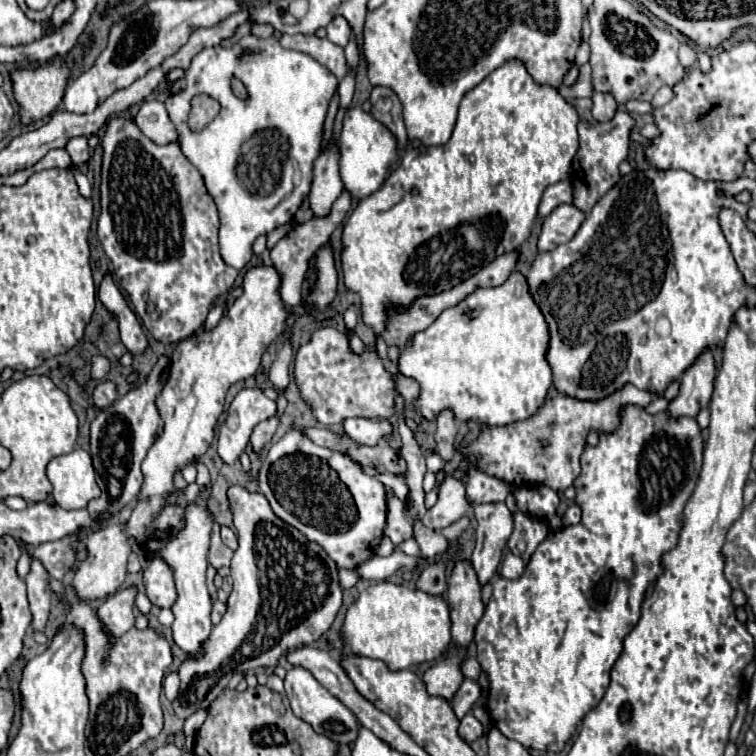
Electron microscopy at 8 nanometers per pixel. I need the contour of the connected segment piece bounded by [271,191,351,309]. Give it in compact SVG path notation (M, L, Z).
M343 191L337 201L333 203L331 207L331 213L325 215L325 217L313 217L305 223L297 223L273 249L271 249L271 261L273 265L277 267L277 271L281 273L281 279L283 279L283 285L281 285L281 297L285 301L285 305L291 309L293 305L299 305L301 301L301 289L303 289L303 283L307 279L307 273L309 273L309 267L311 267L311 259L315 255L315 251L329 241L331 233L341 225L341 221L347 217L351 209L351 197L347 191Z

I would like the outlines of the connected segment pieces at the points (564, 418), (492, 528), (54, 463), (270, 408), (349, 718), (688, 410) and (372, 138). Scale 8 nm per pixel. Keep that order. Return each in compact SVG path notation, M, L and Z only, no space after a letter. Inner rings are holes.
M631 383L623 385L621 389L599 401L581 401L567 395L557 397L547 401L533 417L525 421L481 431L479 437L467 449L463 449L463 455L469 453L477 455L479 471L499 477L501 481L507 481L511 485L543 483L553 491L563 493L581 473L579 457L581 451L585 449L585 439L589 431L591 429L595 429L597 433L613 431L613 427L617 427L619 409L625 403L647 407L653 399L657 399L657 393L637 389Z
M469 500L471 507L473 506L473 513L477 517L477 545L475 545L475 551L471 555L471 561L473 561L473 567L477 571L477 577L479 577L479 583L485 585L497 571L499 563L501 563L501 555L503 555L503 549L505 549L505 543L513 531L513 513L509 511L509 507L505 503L489 503L489 505L472 505Z
M79 447L67 455L51 459L47 477L53 485L55 503L65 509L83 509L99 495L91 455Z
M259 387L241 389L229 405L227 419L219 427L219 455L225 463L235 463L249 443L249 435L259 421L277 413L277 403L267 399Z
M293 667L287 671L285 679L285 695L291 703L291 709L293 713L307 721L317 733L337 741L337 743L353 743L353 739L357 739L357 727L359 727L359 721L357 717L333 695L329 695L329 691L325 691L325 687L321 687L313 675L309 675L309 671L305 671L303 667Z
M705 349L693 365L689 365L679 383L679 395L669 403L669 415L693 415L697 417L701 407L709 405L713 393L713 379L715 379L715 361L713 351Z
M355 107L349 109L345 115L345 123L343 123L343 171L341 171L341 179L345 189L353 195L353 197L369 197L371 193L375 193L383 179L385 173L389 171L391 163L397 159L397 141L391 135L391 131L381 125L377 119L373 119L369 113L365 113L363 109Z

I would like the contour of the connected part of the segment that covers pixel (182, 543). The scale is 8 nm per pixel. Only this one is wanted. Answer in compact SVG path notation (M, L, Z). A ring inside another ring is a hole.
M193 503L185 507L183 513L183 529L177 531L159 551L161 557L173 571L173 579L177 585L177 601L171 607L175 621L173 621L173 639L175 643L189 655L201 653L201 643L209 637L211 631L211 599L207 591L207 549L209 549L209 535L211 535L213 519L203 503Z

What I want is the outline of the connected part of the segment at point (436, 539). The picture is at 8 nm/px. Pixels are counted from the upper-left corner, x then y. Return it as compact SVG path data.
M415 521L415 541L421 547L421 555L425 555L427 559L437 559L447 551L449 545L449 541L441 533L425 527L421 521Z

